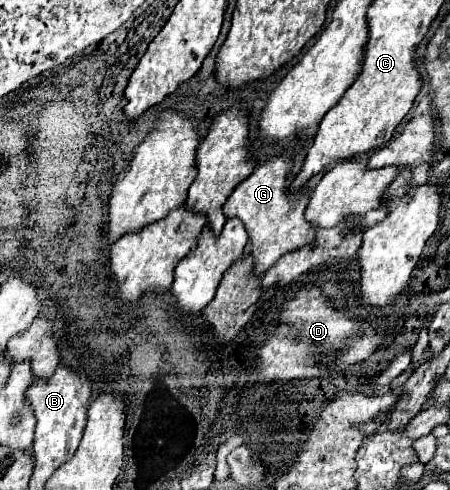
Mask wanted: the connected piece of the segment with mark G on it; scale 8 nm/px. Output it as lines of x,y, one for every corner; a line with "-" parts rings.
290,155
270,157
266,163
254,169
254,173
232,191
228,201
224,203
224,217
238,217
248,231
250,237
250,259
254,263
254,275
262,277
280,257
302,249
314,239
314,227
306,223
304,209
308,197
304,193
290,193
286,189
286,175
290,173
292,159

